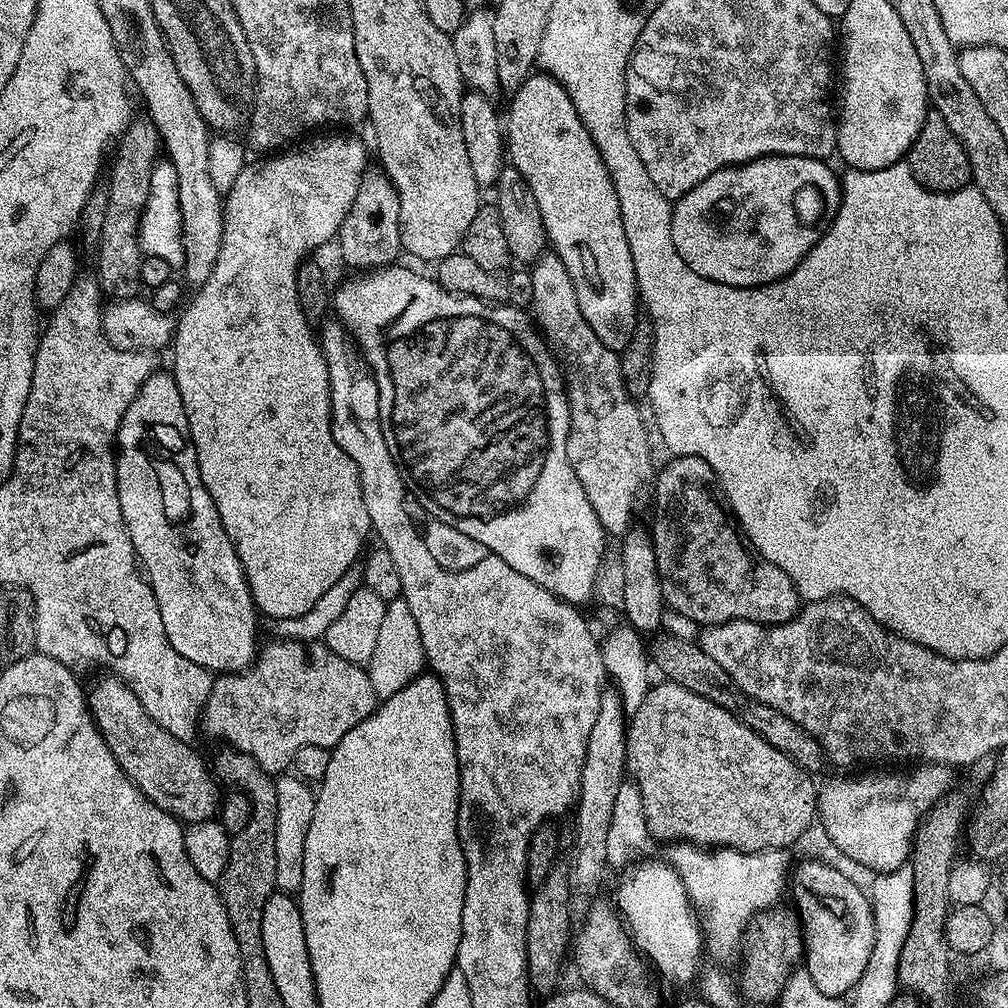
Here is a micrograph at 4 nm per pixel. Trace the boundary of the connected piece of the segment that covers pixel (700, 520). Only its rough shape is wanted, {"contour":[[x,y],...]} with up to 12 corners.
{"contour":[[672,456],[650,524],[665,605],[784,624],[796,583],[702,458]]}

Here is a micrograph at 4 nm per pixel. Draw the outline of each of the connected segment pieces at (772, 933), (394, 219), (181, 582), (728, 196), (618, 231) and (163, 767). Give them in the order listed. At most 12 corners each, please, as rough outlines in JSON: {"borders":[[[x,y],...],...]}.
{"borders":[[[791,907],[747,929],[745,1001],[779,1001],[804,955]],[[365,171],[338,233],[356,270],[402,256],[400,199]],[[171,371],[122,418],[116,481],[170,646],[213,674],[258,609]],[[809,156],[710,174],[672,204],[702,278],[781,280],[838,214]],[[555,77],[511,93],[506,152],[584,317],[624,350],[634,258],[594,138]],[[115,674],[88,709],[120,769],[185,825],[213,819],[221,785],[189,741]]]}

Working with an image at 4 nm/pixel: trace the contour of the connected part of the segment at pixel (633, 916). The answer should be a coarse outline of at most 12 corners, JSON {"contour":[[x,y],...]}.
{"contour":[[638,864],[615,907],[666,979],[700,968],[706,937],[679,871]]}

